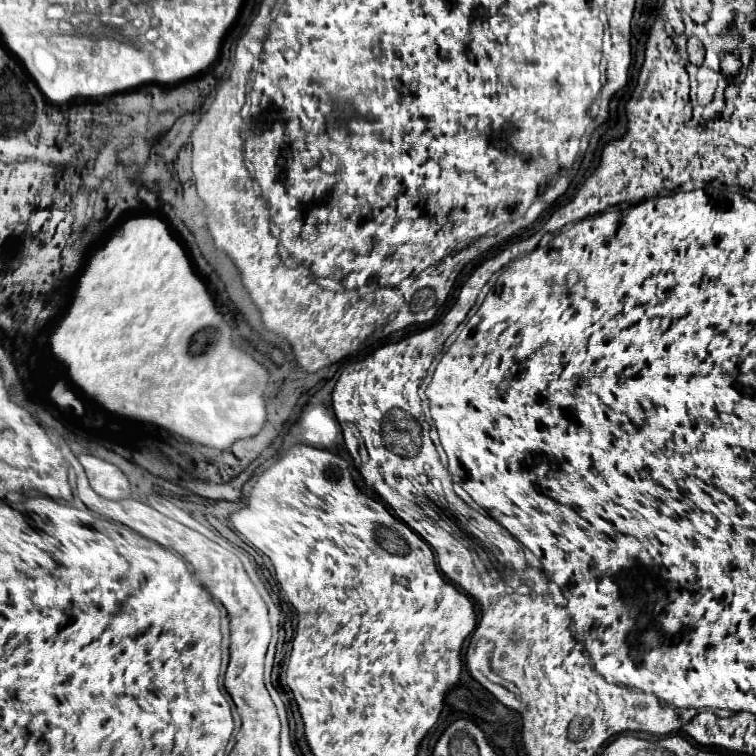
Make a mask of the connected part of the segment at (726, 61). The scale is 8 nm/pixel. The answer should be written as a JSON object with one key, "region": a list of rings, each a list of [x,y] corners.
{"region":[[[724,52],[723,54],[720,54],[720,59],[720,73],[723,76],[735,77],[741,68],[739,53],[734,52],[732,54],[727,54]]]}

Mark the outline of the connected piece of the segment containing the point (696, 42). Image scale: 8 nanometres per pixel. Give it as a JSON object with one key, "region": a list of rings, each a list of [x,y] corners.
{"region":[[[697,37],[687,39],[688,60],[690,63],[701,65],[705,57],[705,48]]]}

